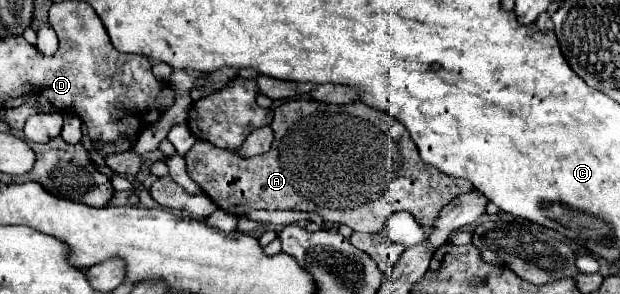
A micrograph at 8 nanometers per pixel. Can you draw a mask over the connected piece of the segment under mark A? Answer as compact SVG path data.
M289 100L285 104L281 104L277 110L275 110L275 118L271 122L273 126L273 132L275 132L275 140L271 144L271 150L261 154L261 156L251 156L251 158L241 158L237 156L233 150L221 150L221 148L215 148L213 144L207 144L203 140L197 140L195 146L187 152L185 160L187 160L187 172L189 176L203 188L203 192L225 212L231 212L233 216L243 216L245 212L251 212L251 210L303 210L303 212L317 212L323 222L343 222L347 226L351 226L353 230L359 230L359 232L377 232L379 228L383 228L383 224L387 222L387 216L391 212L397 212L397 210L407 210L409 214L415 216L415 220L421 224L421 226L427 226L431 228L433 226L433 220L437 216L437 212L449 204L455 196L463 194L465 190L469 190L469 184L467 180L461 180L461 178L451 178L451 176L443 176L439 170L431 168L429 164L423 164L423 160L419 158L419 152L415 148L415 142L411 140L409 132L403 128L403 124L399 124L393 116L387 116L387 112L379 112L379 110L373 110L369 106L363 106L361 102L351 102L351 104L341 104L341 106L335 106L335 104L323 104L323 102L315 102L315 100Z

